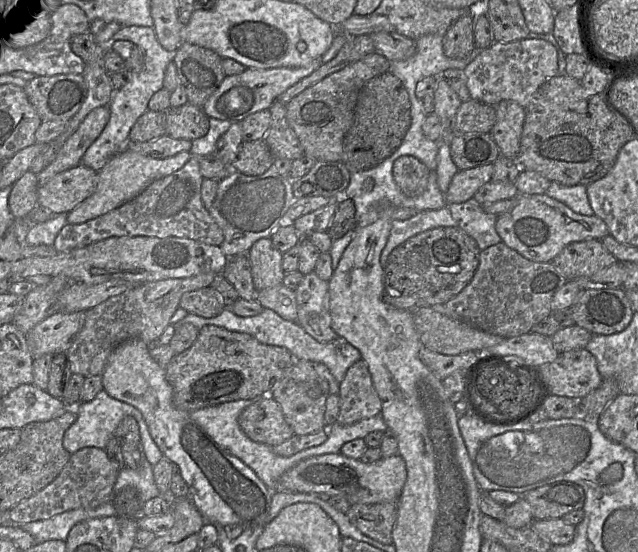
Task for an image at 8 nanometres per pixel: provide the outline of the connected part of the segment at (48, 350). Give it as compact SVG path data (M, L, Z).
M58 310L39 322L27 334L27 345L33 358L66 353L84 321L85 311L67 313Z

